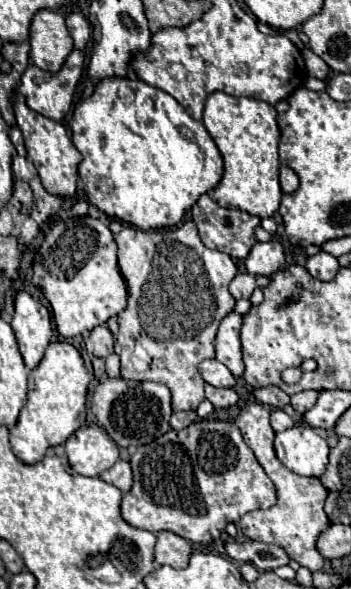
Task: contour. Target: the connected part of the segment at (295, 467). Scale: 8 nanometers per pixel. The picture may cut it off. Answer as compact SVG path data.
M296 425L276 433L274 447L278 459L298 475L320 477L326 471L330 447L326 439L308 425Z

